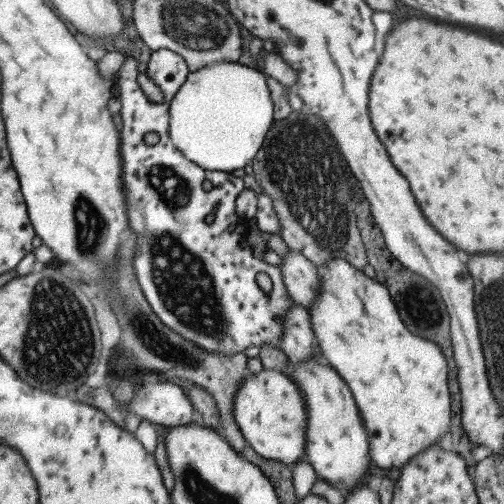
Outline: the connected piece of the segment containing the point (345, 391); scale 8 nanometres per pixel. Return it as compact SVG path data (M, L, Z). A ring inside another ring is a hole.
M308 359L307 361L302 361L301 363L292 364L290 362L290 365L292 367L289 368L291 370L289 374L286 374L289 376L296 384L297 388L301 390L301 393L303 394L305 405L307 406L307 427L305 430L305 452L306 452L306 459L310 461L309 463L313 466L313 469L315 470L315 473L317 474L318 478L322 480L326 480L333 486L336 486L336 484L345 484L346 490L348 490L348 493L350 491L353 491L353 488L360 483L366 482L366 474L368 474L368 466L371 464L374 464L372 459L370 459L370 452L369 452L369 442L368 442L368 435L366 434L363 420L361 419L358 407L356 406L356 401L354 400L354 397L352 396L352 391L349 389L349 386L344 382L344 379L332 368L323 366L322 364L318 363L318 359Z

